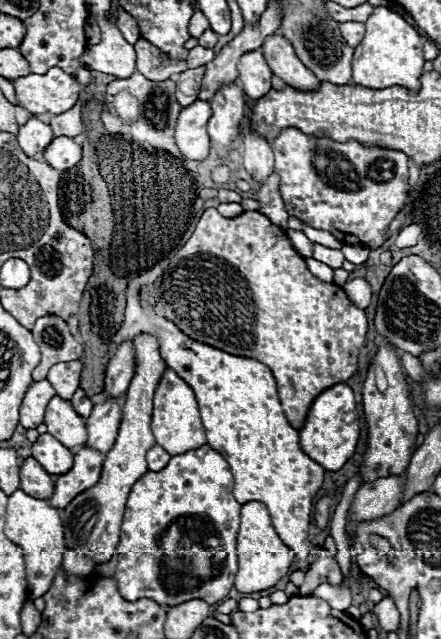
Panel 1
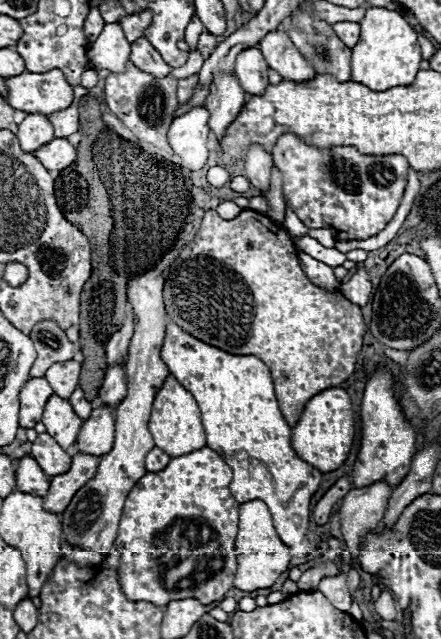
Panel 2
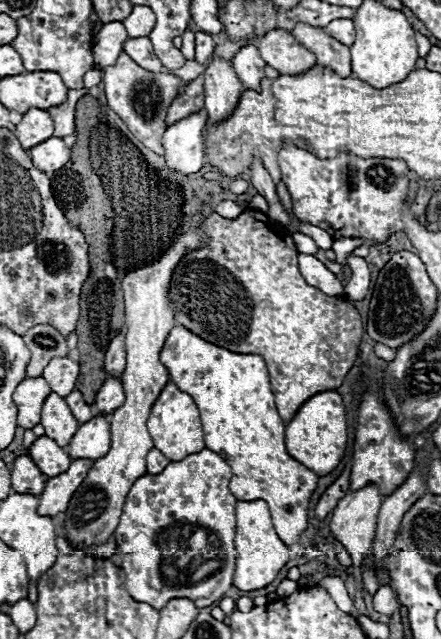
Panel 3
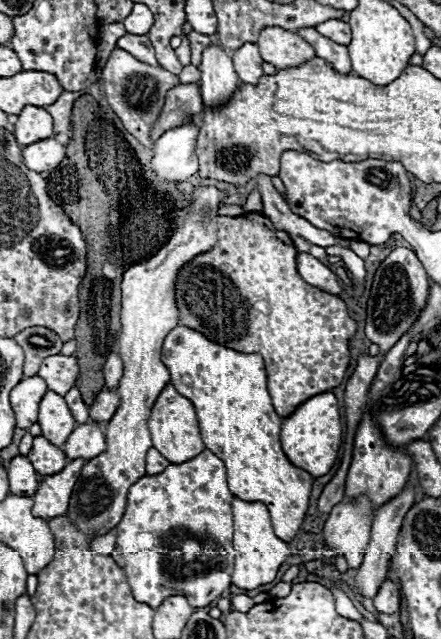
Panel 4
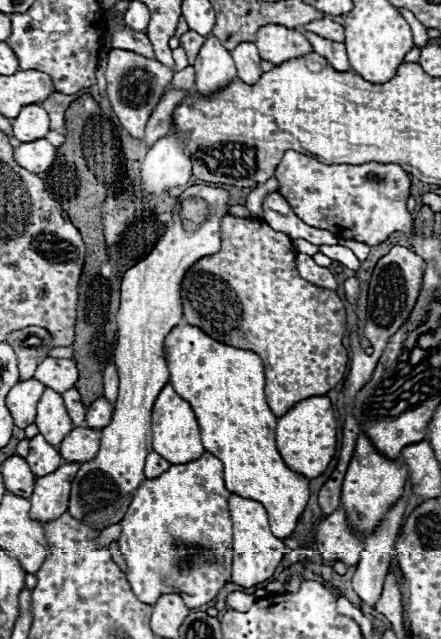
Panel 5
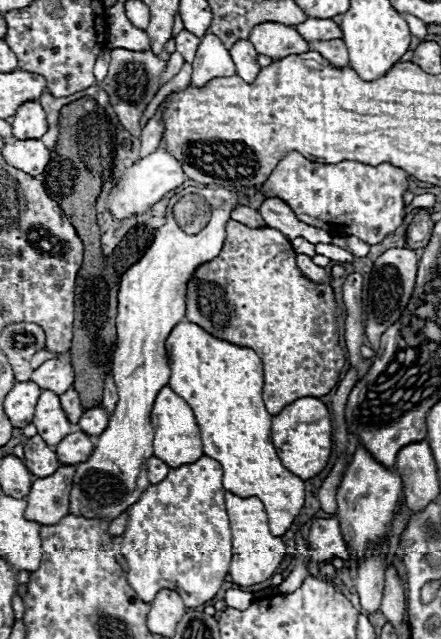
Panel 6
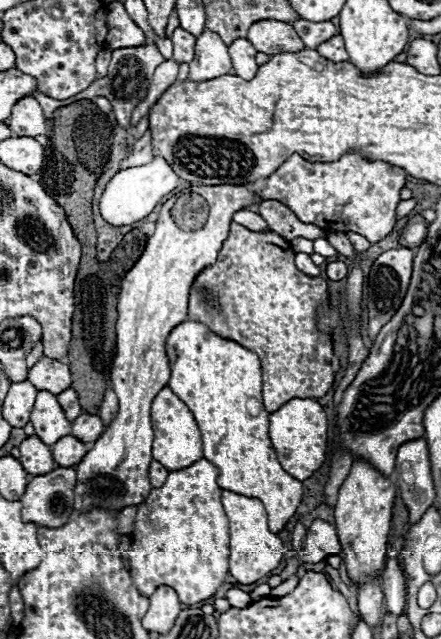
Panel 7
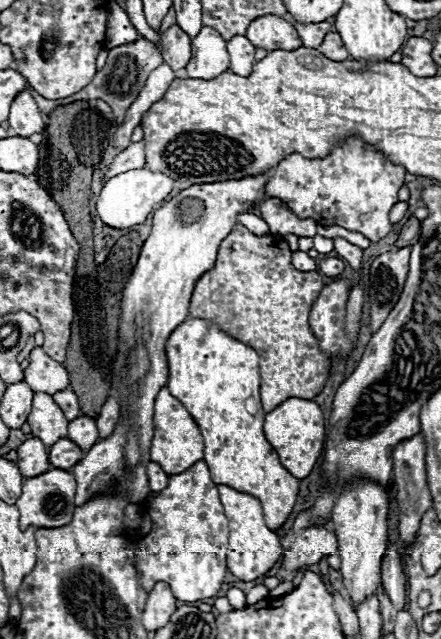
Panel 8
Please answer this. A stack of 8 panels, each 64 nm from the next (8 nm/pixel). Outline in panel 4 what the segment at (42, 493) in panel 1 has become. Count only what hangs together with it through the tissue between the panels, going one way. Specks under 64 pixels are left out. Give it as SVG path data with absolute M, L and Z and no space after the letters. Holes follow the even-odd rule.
M16 456L8 464L8 480L12 492L22 492L22 496L32 496L38 490L40 476L36 474L32 462L26 456Z

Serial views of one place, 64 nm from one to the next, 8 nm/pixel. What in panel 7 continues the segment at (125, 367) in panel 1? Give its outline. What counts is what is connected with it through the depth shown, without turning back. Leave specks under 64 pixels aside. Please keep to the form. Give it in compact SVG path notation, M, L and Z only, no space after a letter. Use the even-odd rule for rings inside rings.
M82 414L78 420L72 422L72 434L78 436L82 442L94 442L104 432L104 424L98 414Z

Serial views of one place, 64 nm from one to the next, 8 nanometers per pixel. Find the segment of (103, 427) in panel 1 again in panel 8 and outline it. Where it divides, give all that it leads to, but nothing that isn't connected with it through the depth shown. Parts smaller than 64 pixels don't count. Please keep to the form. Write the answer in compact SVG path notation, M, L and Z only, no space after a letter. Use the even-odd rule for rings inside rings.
M60 438L56 444L50 448L50 464L54 468L66 468L70 470L78 460L82 460L84 450L80 450L70 438Z

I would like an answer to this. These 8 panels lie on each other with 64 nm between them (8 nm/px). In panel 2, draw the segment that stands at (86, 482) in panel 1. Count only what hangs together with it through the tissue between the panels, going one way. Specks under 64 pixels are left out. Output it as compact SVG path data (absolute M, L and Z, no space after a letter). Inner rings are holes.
M78 452L72 458L72 468L66 474L54 476L50 482L50 490L44 496L46 508L54 508L54 512L64 512L66 504L70 504L72 496L96 476L100 464L100 456L92 454L82 454Z

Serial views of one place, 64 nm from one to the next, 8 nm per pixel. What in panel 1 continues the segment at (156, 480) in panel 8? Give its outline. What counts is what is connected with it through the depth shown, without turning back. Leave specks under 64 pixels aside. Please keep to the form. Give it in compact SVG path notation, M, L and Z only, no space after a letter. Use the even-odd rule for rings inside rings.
M152 446L150 450L148 450L148 454L146 454L146 460L148 460L148 468L150 470L154 470L154 472L158 472L158 468L164 468L166 464L168 464L168 460L170 460L172 456L162 448L162 446Z

